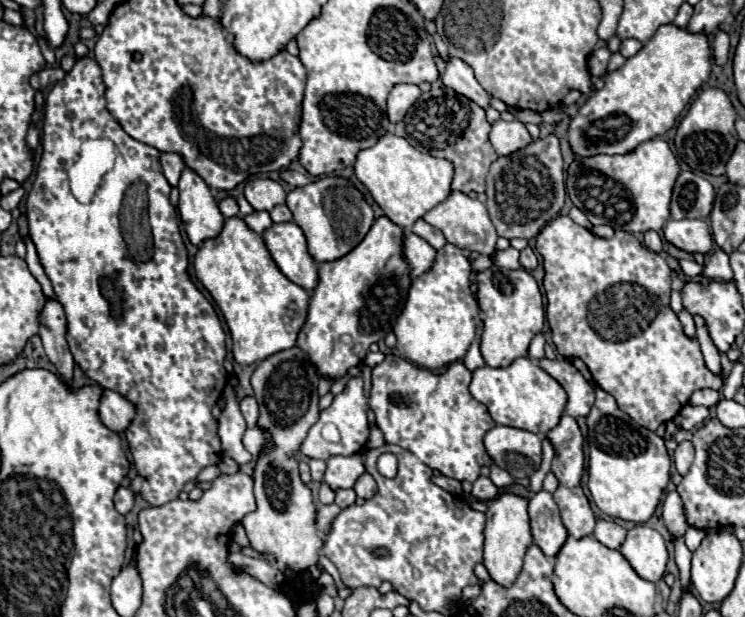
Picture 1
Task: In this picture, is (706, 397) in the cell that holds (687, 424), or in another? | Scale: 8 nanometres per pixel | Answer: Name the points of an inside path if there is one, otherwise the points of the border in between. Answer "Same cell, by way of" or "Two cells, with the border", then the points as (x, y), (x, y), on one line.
Two cells, with the border (689, 403), (693, 404), (694, 406), (706, 406), (706, 408), (713, 410)

